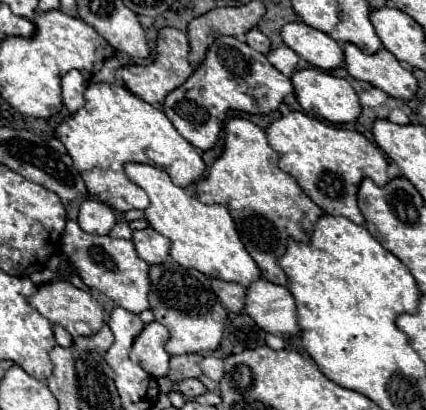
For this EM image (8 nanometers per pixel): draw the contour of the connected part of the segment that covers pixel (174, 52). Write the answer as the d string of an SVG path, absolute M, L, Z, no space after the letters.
M165 27L159 31L157 37L157 57L151 65L131 65L131 67L121 67L119 69L119 79L121 83L135 93L137 97L141 97L147 103L161 103L163 97L173 91L175 87L183 85L185 79L193 73L193 67L187 61L187 53L189 53L189 41L187 41L187 33L173 29L173 27Z

